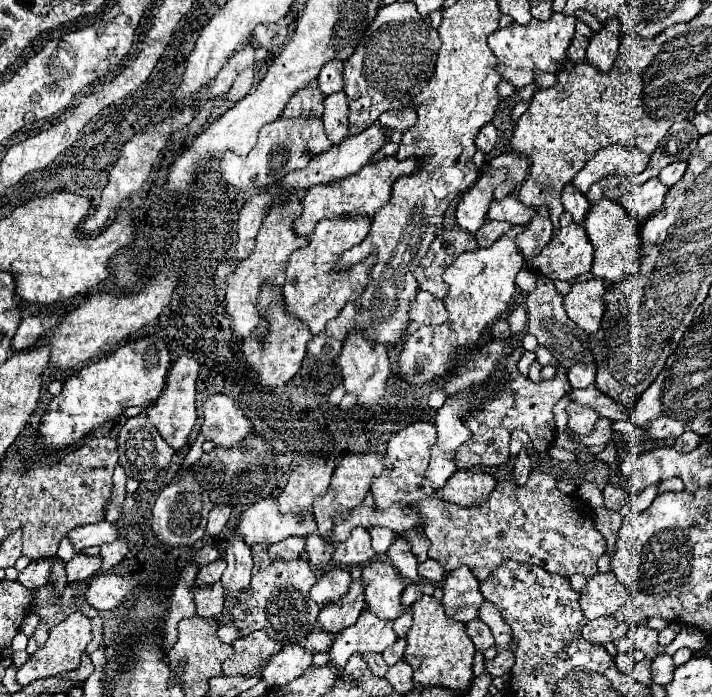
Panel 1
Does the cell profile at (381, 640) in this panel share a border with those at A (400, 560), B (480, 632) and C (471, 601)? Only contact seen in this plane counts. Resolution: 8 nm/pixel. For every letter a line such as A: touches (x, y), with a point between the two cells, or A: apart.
A: apart
B: apart
C: apart

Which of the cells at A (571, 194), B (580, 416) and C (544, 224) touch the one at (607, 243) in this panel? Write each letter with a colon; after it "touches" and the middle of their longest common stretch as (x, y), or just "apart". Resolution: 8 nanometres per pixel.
A: touches (586, 214)
B: apart
C: apart

